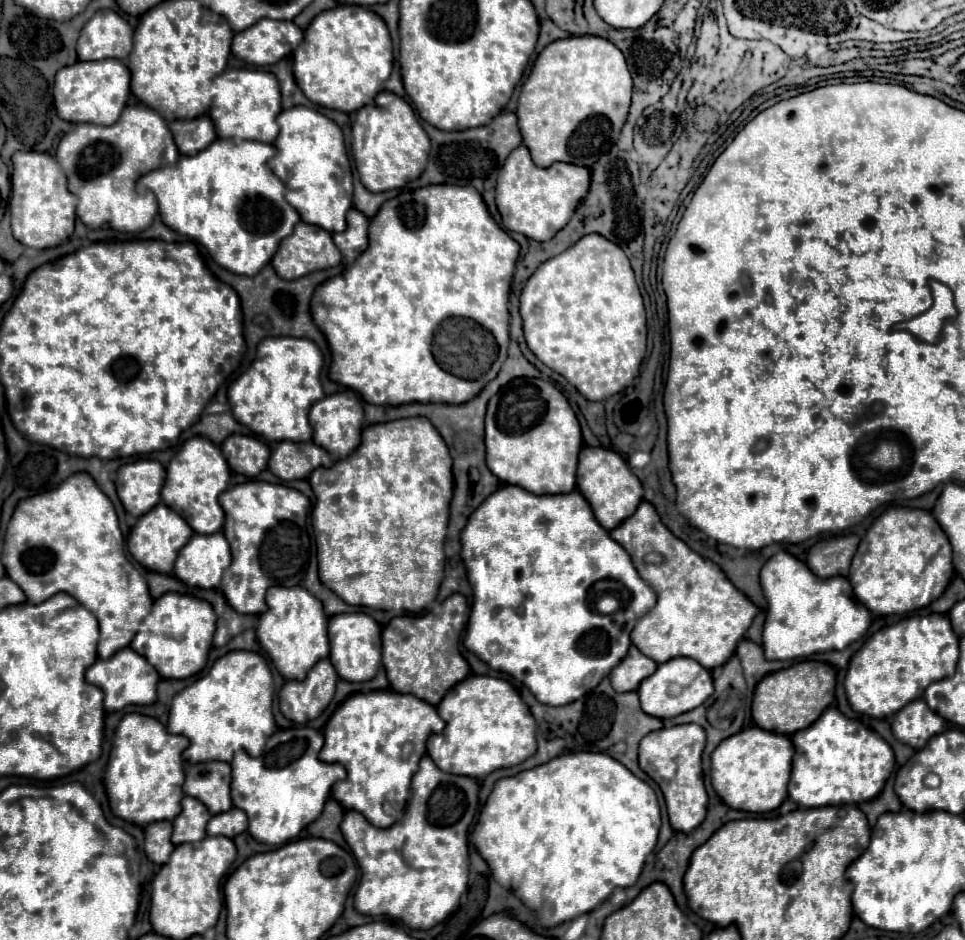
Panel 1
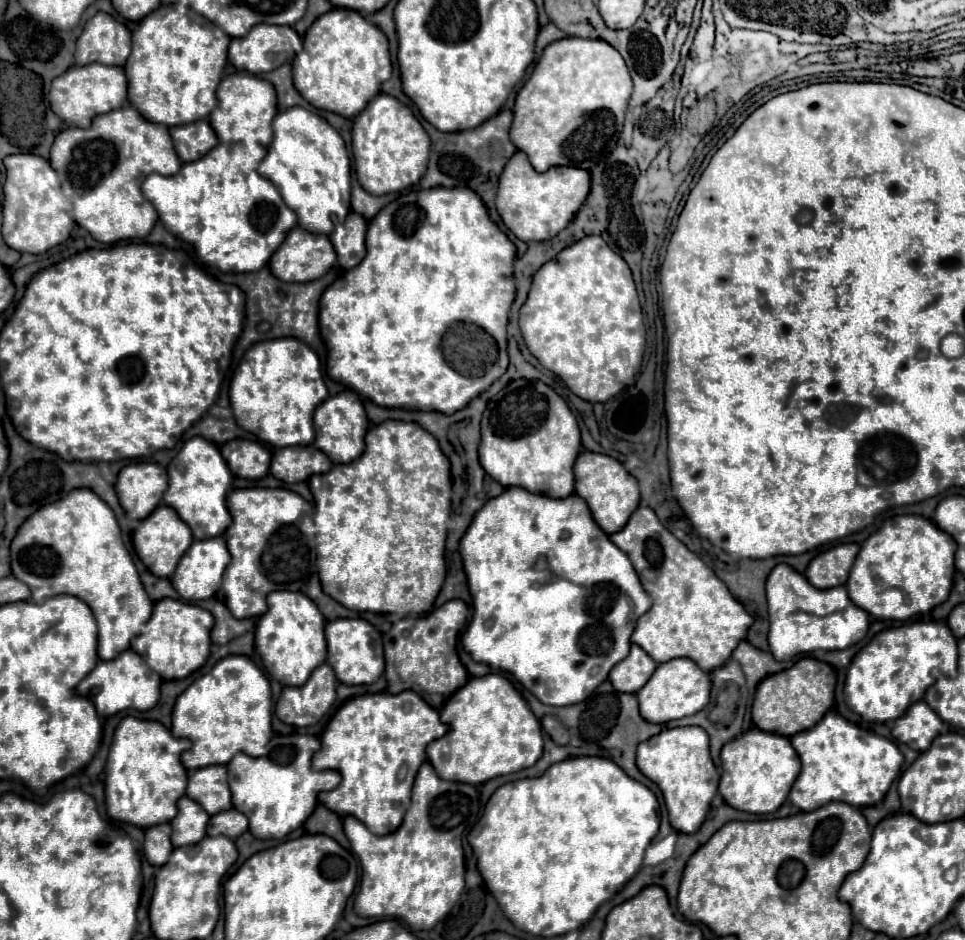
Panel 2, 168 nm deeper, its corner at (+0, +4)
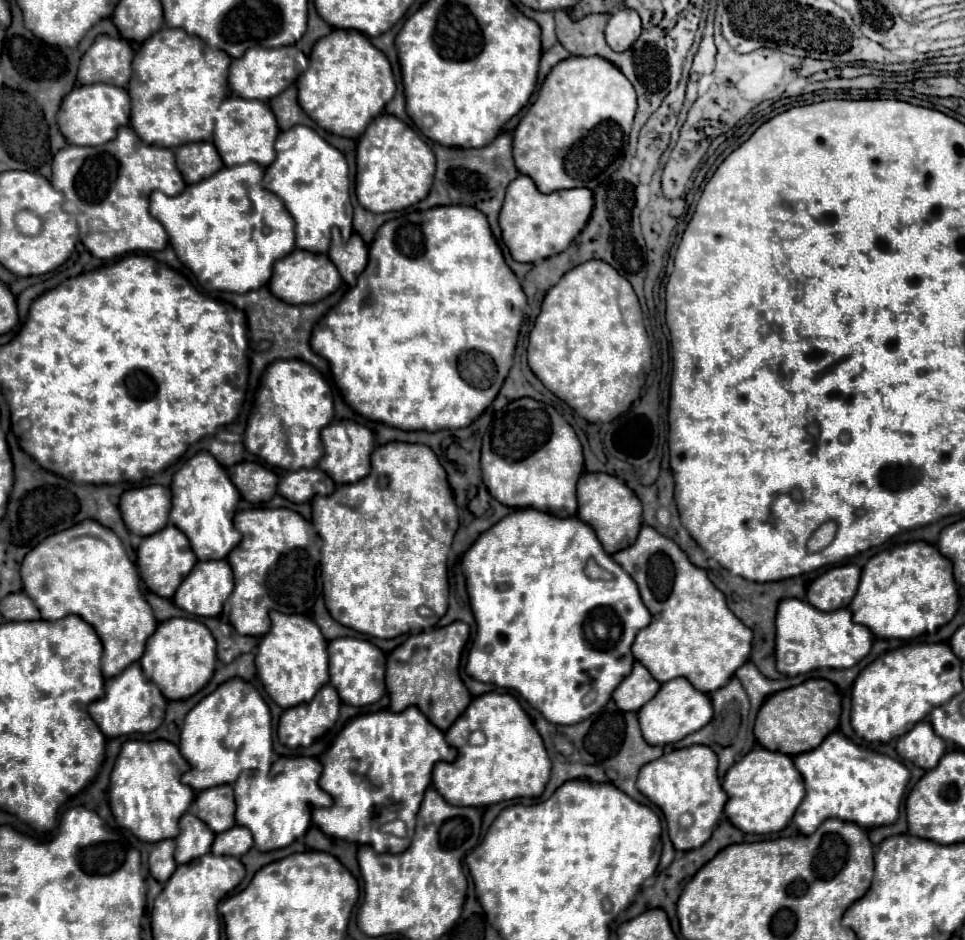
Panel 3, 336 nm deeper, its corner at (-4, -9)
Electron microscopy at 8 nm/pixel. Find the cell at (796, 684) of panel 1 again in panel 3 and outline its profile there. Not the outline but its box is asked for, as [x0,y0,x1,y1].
[755,680,841,756]

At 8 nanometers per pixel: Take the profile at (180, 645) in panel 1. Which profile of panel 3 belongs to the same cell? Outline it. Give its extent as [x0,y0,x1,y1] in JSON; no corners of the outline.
[141,618,215,700]

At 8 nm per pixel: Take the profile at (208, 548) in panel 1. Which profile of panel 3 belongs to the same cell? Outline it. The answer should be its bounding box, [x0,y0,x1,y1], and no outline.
[173,560,233,618]

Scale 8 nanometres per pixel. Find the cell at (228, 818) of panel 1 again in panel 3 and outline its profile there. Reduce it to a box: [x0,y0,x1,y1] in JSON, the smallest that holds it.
[211,826,253,858]

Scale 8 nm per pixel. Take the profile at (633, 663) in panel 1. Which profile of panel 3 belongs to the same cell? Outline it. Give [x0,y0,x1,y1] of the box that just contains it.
[613,662,661,712]

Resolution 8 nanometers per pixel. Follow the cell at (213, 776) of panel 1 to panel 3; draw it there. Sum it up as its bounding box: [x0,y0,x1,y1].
[197,784,235,834]

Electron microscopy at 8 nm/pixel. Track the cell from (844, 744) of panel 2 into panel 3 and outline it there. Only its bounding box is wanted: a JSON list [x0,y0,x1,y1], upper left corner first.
[793,732,911,834]

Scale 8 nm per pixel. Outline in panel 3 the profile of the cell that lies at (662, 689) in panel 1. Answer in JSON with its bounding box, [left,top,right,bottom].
[637,678,713,746]

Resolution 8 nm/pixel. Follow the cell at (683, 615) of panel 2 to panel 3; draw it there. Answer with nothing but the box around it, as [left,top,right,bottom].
[613,526,753,694]

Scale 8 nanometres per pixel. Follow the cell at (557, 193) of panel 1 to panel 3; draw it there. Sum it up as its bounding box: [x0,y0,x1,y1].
[499,176,593,262]

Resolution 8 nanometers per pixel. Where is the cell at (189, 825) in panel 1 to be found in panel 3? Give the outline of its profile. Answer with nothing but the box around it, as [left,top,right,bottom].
[175,814,215,864]

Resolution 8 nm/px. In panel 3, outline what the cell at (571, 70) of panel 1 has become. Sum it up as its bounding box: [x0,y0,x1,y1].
[513,56,637,194]

